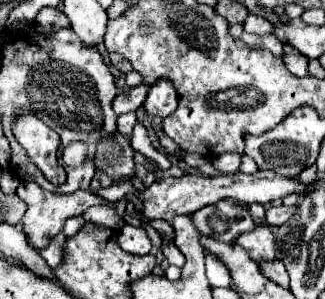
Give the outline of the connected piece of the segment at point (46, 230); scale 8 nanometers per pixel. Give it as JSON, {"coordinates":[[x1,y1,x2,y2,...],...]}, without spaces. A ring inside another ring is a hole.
{"coordinates":[[22,181,20,187,18,187,18,197,28,205,28,211,24,213,22,217,22,225,24,225,24,233,26,237,32,241,34,249,42,249,48,245,46,239,58,235,66,223,68,217,74,217,74,215,82,215,88,207,99,204,113,204,116,207,117,213,122,215,122,218,127,224,132,226,141,226,142,223,138,220,134,214,126,214,127,200,125,198,116,202,109,202,106,199,100,199,98,195,94,195,92,191,90,193,70,193,70,195,60,195,60,193,50,193,50,191,44,191,40,185,36,185,34,181],[135,221,135,222,134,222]]}

